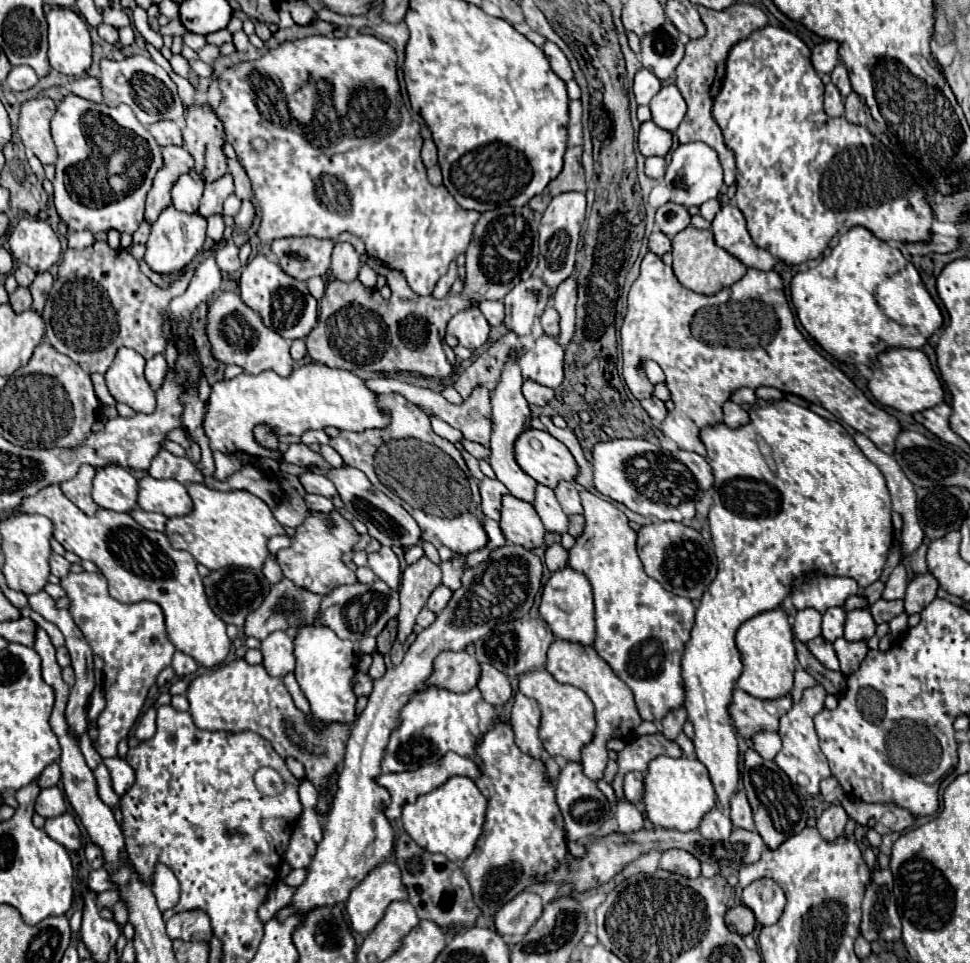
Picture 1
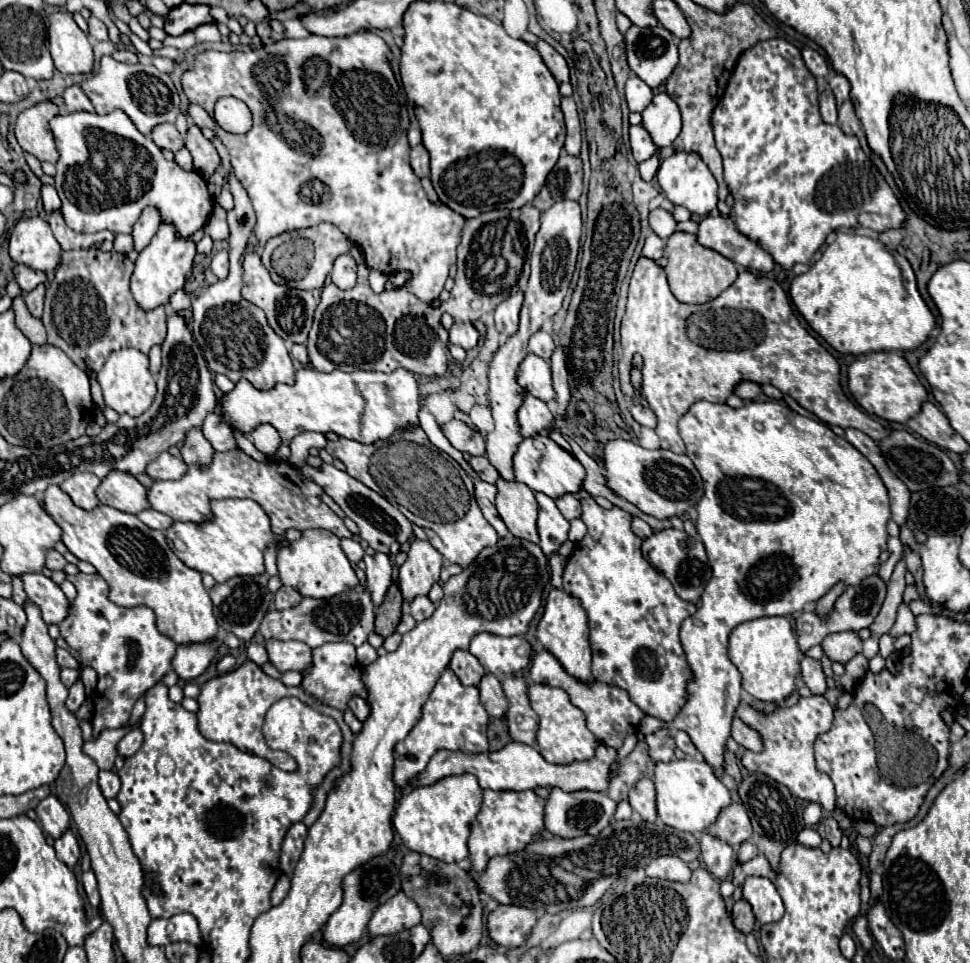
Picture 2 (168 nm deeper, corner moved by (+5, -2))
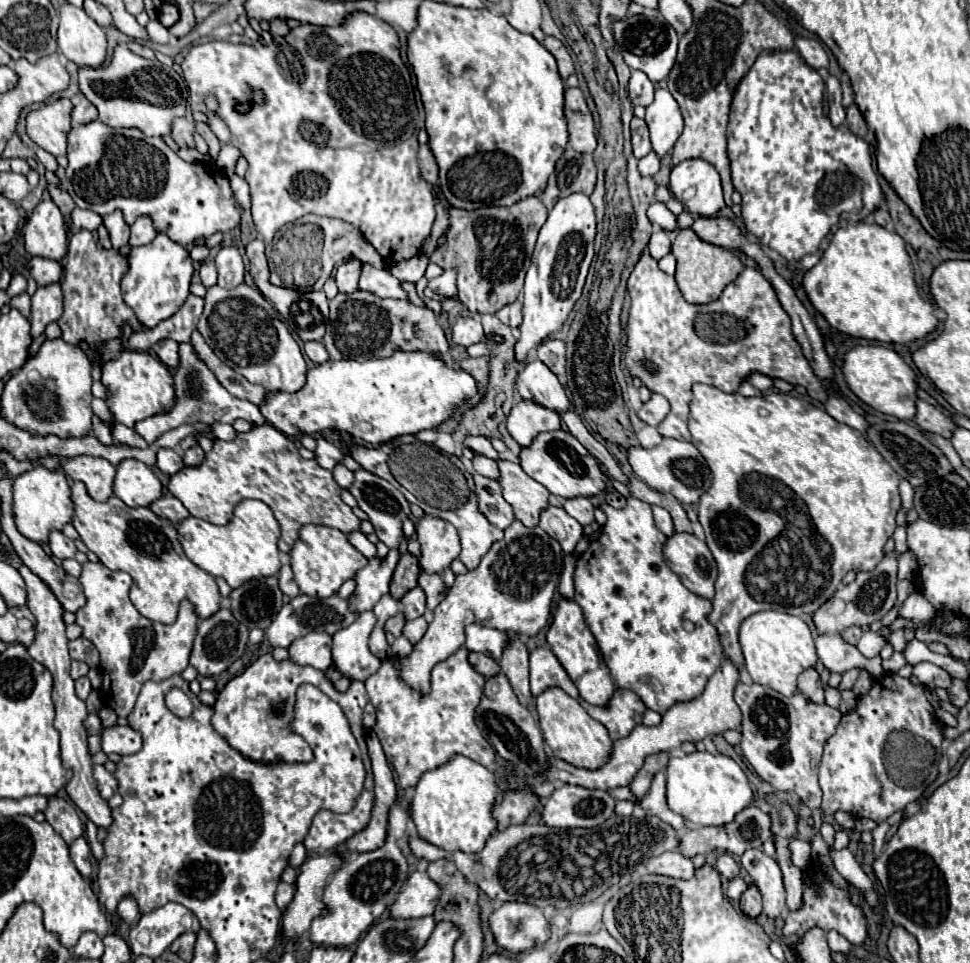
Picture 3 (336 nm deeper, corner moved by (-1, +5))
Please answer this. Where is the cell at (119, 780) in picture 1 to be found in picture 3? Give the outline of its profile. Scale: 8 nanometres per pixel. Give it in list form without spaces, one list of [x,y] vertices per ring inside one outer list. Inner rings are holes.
[[[92,766],[92,774],[94,774],[94,780],[96,780],[96,788],[100,792],[100,796],[104,800],[112,798],[118,790],[118,782],[116,778],[112,776],[112,772],[108,772],[104,766]]]

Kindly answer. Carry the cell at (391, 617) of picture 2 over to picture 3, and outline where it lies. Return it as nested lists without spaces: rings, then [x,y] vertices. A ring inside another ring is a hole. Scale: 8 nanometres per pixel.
[[[410,552],[402,554],[396,570],[394,570],[394,578],[390,584],[390,594],[400,600],[408,590],[412,590],[418,584],[418,574],[420,574],[420,564],[418,558],[412,556]]]

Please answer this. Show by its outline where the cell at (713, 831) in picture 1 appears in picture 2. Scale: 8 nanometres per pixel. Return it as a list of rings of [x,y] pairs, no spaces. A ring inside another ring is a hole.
[[[708,831],[700,835],[700,845],[702,845],[702,857],[706,863],[706,869],[714,877],[726,879],[728,873],[732,871],[734,849],[728,847],[728,843],[724,843],[722,839],[716,839],[714,835],[710,835]]]

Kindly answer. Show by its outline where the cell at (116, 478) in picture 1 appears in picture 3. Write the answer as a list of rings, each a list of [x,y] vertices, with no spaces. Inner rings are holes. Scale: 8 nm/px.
[[[122,460],[116,468],[114,494],[128,506],[150,506],[162,496],[158,476],[140,460]]]

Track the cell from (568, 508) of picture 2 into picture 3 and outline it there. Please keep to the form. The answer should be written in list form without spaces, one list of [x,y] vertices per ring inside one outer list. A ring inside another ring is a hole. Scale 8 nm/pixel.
[[[568,498],[568,500],[562,500],[562,506],[582,526],[590,526],[594,522],[594,506],[588,498]]]

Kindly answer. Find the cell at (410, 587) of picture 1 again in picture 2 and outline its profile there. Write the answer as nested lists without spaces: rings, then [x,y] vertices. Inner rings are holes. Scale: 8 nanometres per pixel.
[[[414,539],[410,543],[408,559],[400,567],[400,591],[404,603],[410,603],[418,595],[428,595],[434,581],[440,579],[444,557],[428,543]]]

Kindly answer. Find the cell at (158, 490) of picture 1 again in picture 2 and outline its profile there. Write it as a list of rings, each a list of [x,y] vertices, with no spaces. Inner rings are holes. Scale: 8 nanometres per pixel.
[[[240,449],[226,451],[226,453],[214,453],[214,459],[208,469],[202,469],[198,465],[188,467],[186,477],[178,481],[154,481],[148,489],[148,503],[152,509],[172,517],[174,521],[192,521],[200,523],[212,517],[210,513],[210,501],[212,499],[228,499],[228,497],[248,497],[256,501],[266,515],[270,517],[272,531],[276,535],[284,535],[286,529],[310,529],[310,527],[322,527],[332,531],[336,537],[352,537],[352,533],[346,529],[344,521],[320,501],[322,487],[304,479],[304,475],[294,469],[290,463],[284,461],[268,461],[258,463]]]

